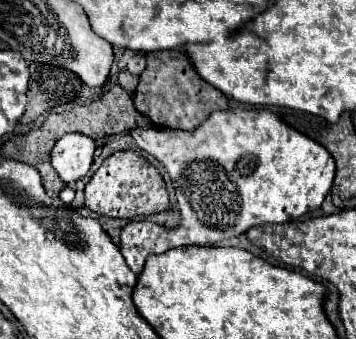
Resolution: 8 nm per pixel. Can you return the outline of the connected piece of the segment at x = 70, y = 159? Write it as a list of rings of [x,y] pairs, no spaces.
[[[64,134],[52,148],[50,162],[64,182],[76,182],[84,178],[94,162],[96,144],[84,134]]]

